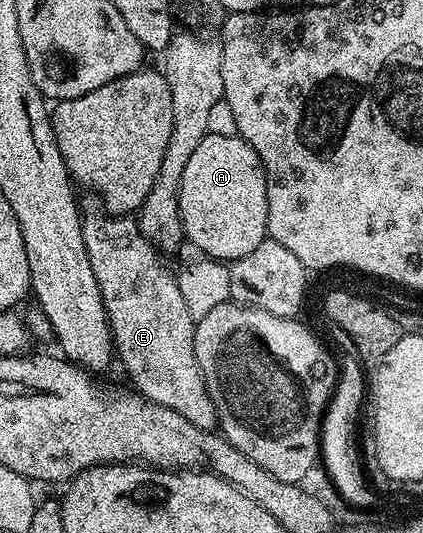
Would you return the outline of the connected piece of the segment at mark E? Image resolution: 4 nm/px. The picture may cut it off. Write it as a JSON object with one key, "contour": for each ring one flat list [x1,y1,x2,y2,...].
{"contour":[[84,206,83,236,85,237,85,253,89,253,89,265,93,265,93,277,97,277,97,285,101,289,101,297,105,305,107,320,111,326,111,341,114,354,123,362,127,375,131,378,130,386,144,399,157,405,165,405,165,409,173,409,173,413,181,413,185,421,193,421,197,429,216,430,219,418,215,412,213,401,209,397,209,389,205,385,205,377,201,373,201,365,195,352,196,319,189,313,189,305,185,305,185,297,181,297,181,289,174,274,167,272,162,263,160,252,143,236,138,222,126,215,112,215,102,206]]}

